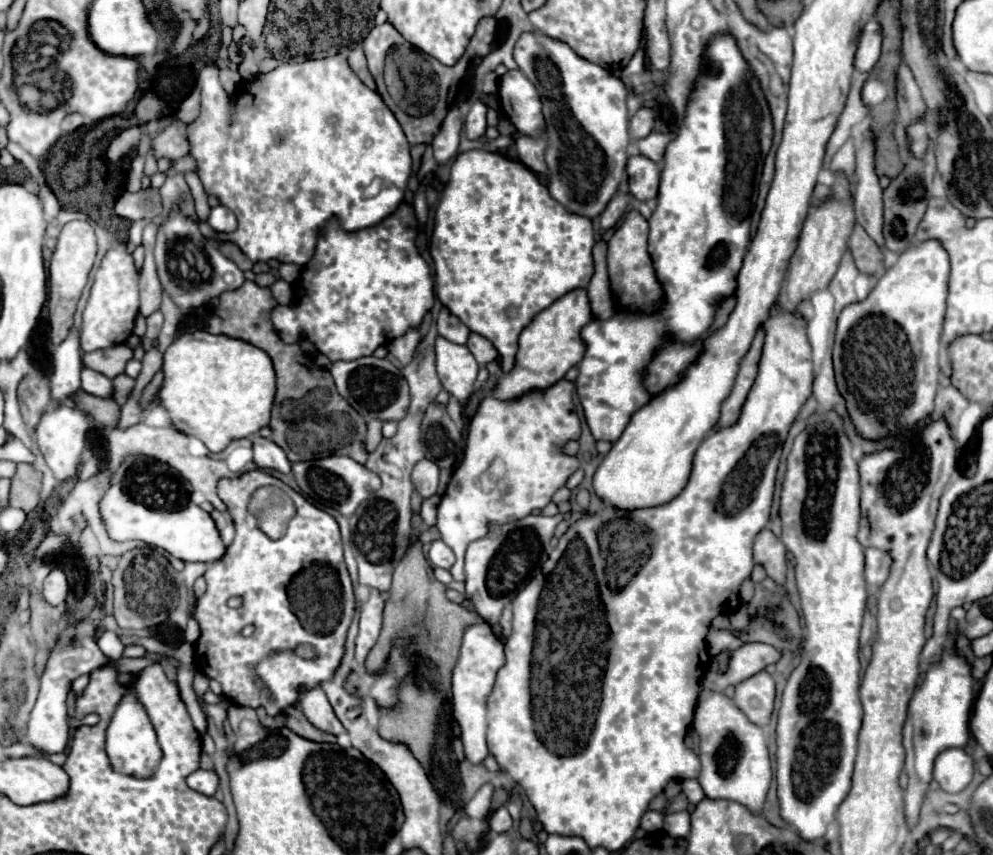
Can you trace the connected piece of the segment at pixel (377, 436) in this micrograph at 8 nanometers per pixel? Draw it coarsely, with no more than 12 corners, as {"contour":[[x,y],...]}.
{"contour":[[367,422],[367,450],[375,450],[383,440],[381,422]]}

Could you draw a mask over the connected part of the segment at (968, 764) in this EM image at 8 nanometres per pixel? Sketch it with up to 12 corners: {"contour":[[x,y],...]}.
{"contour":[[963,748],[937,756],[933,778],[945,792],[961,792],[973,778]]}

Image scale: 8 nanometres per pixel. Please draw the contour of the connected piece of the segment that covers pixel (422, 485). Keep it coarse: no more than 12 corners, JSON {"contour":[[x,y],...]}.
{"contour":[[421,460],[413,474],[413,486],[429,498],[437,492],[439,466]]}

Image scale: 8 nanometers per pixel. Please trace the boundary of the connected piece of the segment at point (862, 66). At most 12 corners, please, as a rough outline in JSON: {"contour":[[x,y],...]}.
{"contour":[[869,20],[855,54],[855,68],[869,72],[881,54],[879,22]]}

